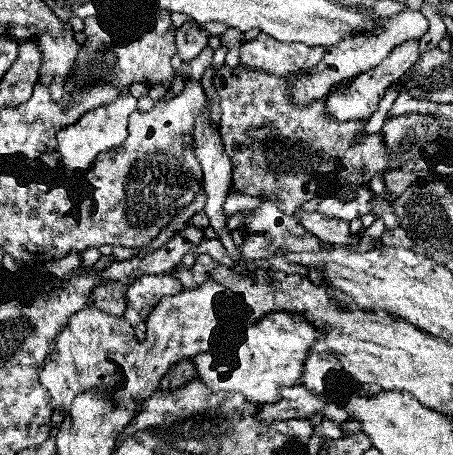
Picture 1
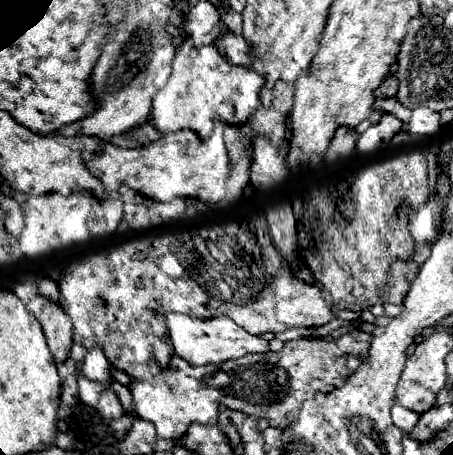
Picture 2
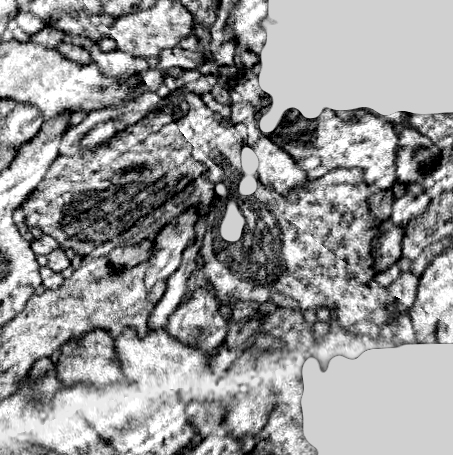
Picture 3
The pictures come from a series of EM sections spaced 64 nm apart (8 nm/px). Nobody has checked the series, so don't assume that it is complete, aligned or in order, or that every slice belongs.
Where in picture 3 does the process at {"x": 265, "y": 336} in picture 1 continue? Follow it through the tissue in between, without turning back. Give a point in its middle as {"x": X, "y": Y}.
{"x": 144, "y": 427}

